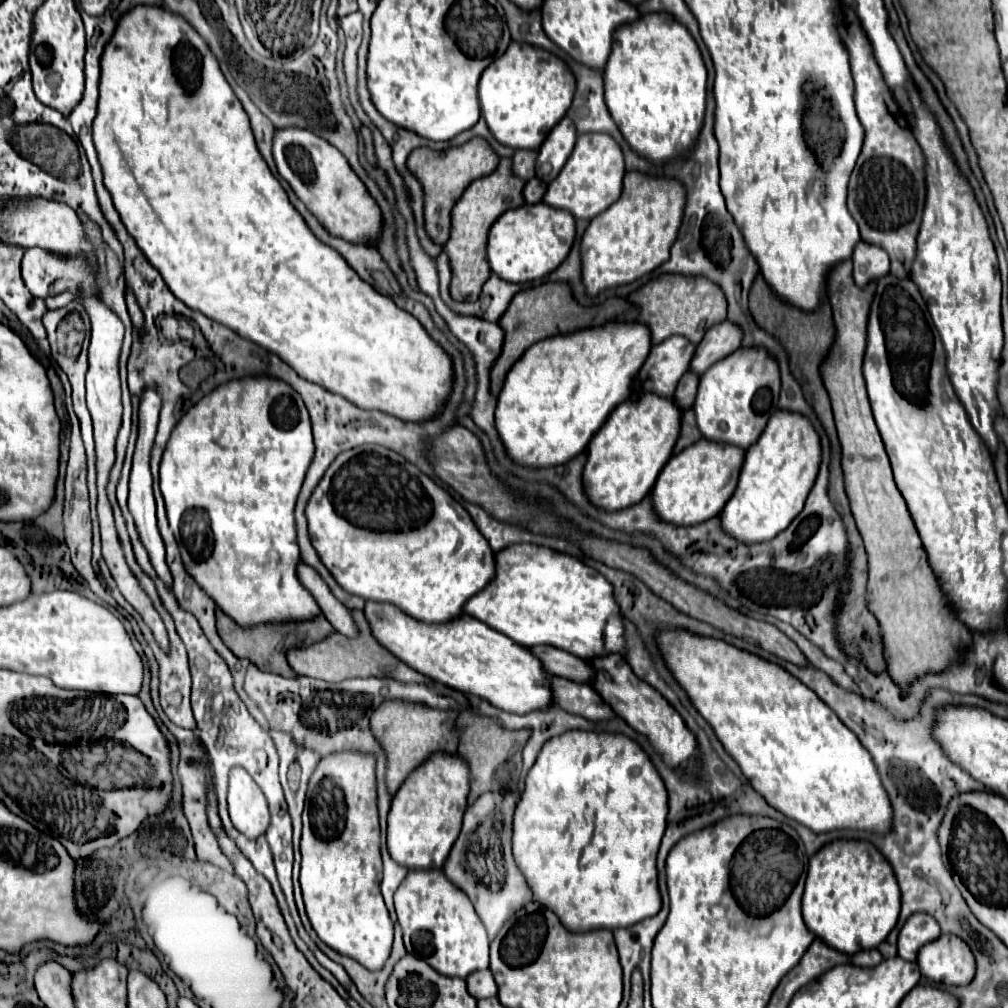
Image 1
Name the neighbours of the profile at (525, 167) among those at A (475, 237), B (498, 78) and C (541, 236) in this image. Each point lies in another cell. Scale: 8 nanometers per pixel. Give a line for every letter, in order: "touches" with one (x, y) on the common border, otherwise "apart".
A: touches (513, 173)
B: touches (526, 149)
C: apart

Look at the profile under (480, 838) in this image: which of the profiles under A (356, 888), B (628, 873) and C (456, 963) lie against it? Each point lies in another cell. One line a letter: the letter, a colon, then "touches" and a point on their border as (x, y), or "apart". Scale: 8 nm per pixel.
A: apart
B: touches (512, 852)
C: touches (470, 901)

